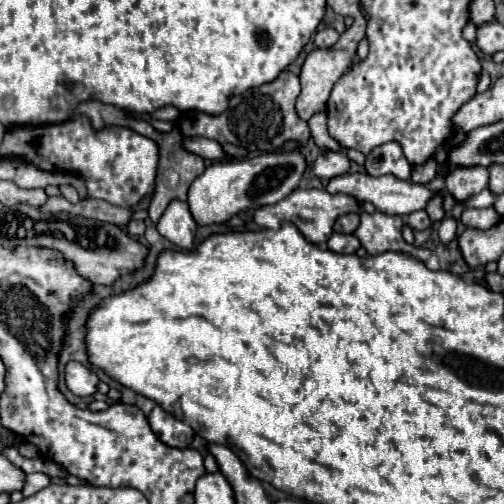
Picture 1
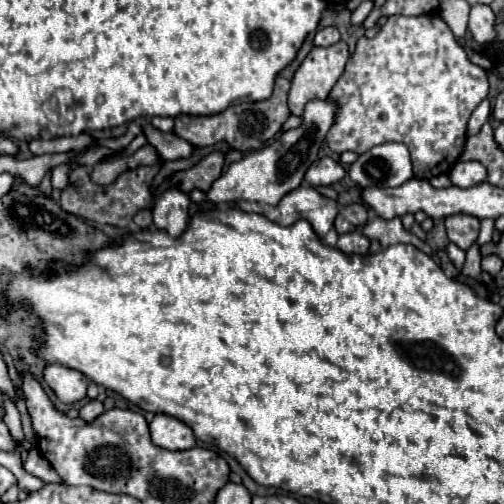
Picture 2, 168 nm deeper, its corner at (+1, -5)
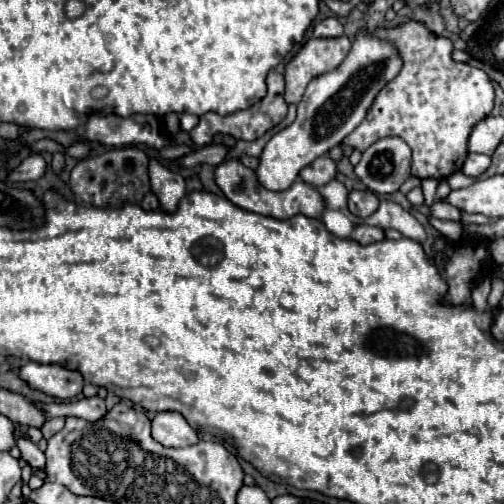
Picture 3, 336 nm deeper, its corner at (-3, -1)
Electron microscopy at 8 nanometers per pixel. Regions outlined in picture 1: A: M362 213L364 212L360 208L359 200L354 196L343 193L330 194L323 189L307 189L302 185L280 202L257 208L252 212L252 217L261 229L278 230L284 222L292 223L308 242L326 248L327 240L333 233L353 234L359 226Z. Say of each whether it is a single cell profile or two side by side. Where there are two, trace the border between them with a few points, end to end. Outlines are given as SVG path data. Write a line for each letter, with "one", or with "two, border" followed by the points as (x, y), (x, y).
A: two, border (361, 216), (352, 212), (341, 215), (332, 226), (333, 232)

